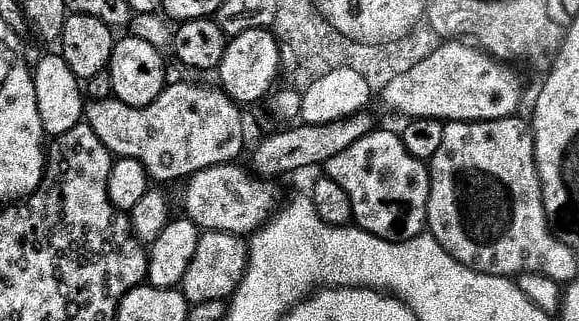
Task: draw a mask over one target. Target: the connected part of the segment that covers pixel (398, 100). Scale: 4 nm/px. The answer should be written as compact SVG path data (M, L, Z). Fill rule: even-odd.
M443 42L432 56L416 62L413 70L393 78L393 82L389 82L389 86L382 89L381 96L393 111L405 112L407 117L417 120L504 120L515 116L523 104L523 80L511 68L514 67L510 63L492 56L490 52L484 52L478 46L467 42Z

